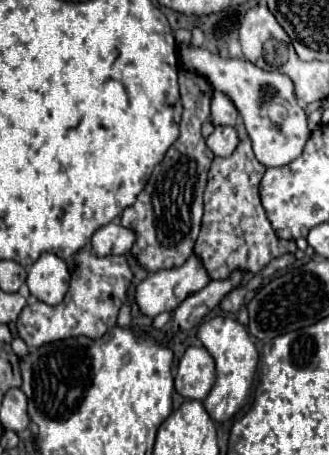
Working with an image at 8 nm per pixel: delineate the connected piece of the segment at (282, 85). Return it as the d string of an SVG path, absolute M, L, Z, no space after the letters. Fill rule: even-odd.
M193 45L179 51L179 61L185 71L207 77L213 89L225 93L233 101L239 115L243 117L259 163L265 167L283 167L303 153L311 131L307 127L307 115L303 107L299 107L295 101L293 81L287 75L265 71L251 61L243 61L239 57L223 57L219 53L211 53L203 47Z

